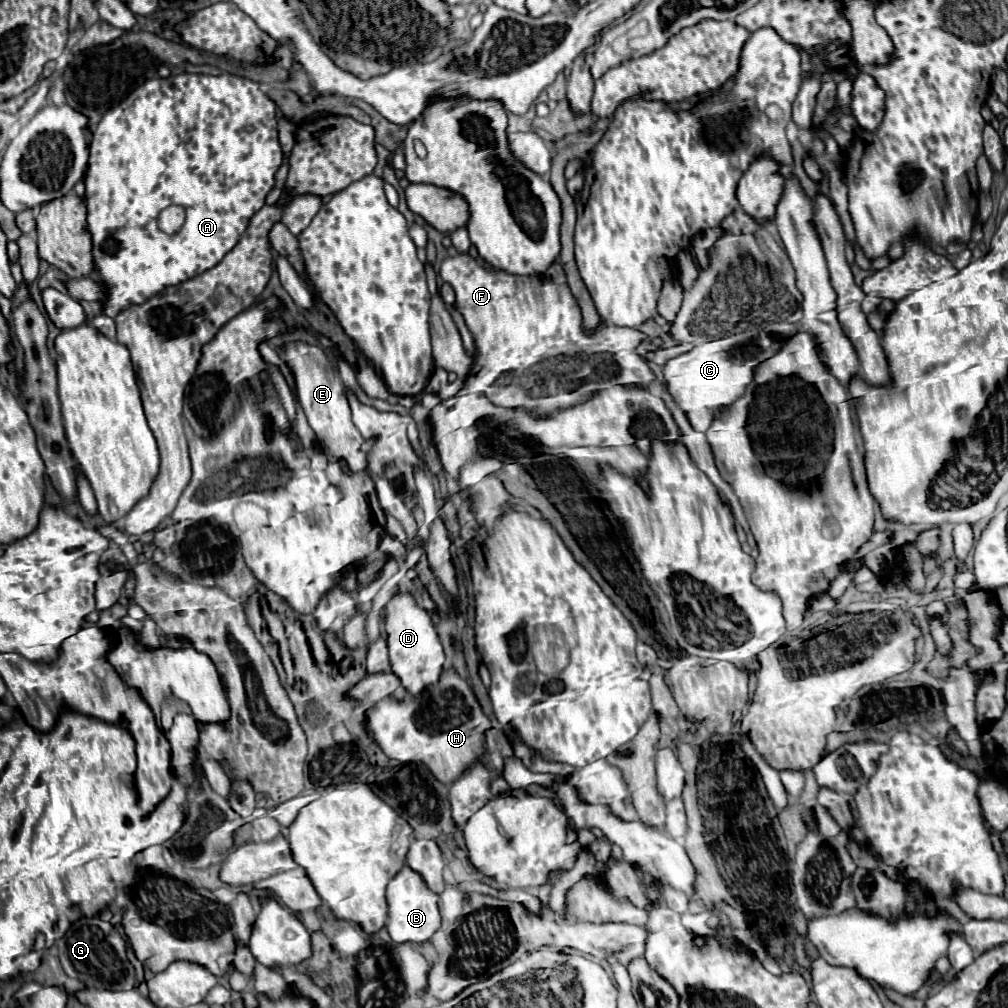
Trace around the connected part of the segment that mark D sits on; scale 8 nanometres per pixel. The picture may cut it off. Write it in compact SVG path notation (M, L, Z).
M396 592L388 600L388 604L384 606L384 632L388 642L390 668L412 696L420 696L426 690L426 686L438 682L445 661L443 646L438 640L428 610L416 604L412 592Z

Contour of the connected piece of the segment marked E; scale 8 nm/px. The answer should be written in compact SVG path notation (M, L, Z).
M286 342L282 346L282 360L286 362L286 366L294 376L298 400L306 412L308 424L316 432L322 452L328 458L342 458L342 462L348 464L348 470L350 470L350 464L360 464L362 466L360 470L366 470L366 456L362 456L360 452L360 444L364 438L360 436L360 432L352 422L350 406L344 394L344 384L338 372L328 362L324 350L320 346L312 346L306 342Z

